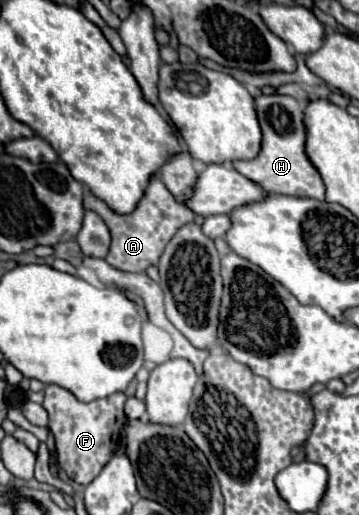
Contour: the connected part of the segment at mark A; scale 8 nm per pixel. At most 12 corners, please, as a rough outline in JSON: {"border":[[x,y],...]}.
{"border":[[158,177],[130,215],[94,195],[84,207],[110,229],[106,261],[142,273],[194,219]]}

